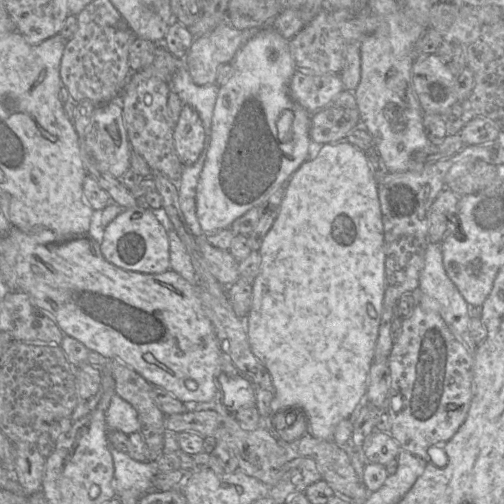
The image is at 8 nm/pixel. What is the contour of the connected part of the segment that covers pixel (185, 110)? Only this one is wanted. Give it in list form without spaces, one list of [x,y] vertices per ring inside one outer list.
[[[183,105],[174,128],[174,145],[183,166],[195,163],[201,155],[205,142],[202,121],[194,108]]]

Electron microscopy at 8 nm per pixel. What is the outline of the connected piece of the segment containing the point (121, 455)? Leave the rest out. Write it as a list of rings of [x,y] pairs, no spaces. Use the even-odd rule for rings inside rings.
[[[111,443],[109,449],[114,462],[113,488],[116,496],[129,489],[137,490],[141,496],[156,491],[153,479],[159,472],[157,462],[136,461],[127,453],[117,450]]]

